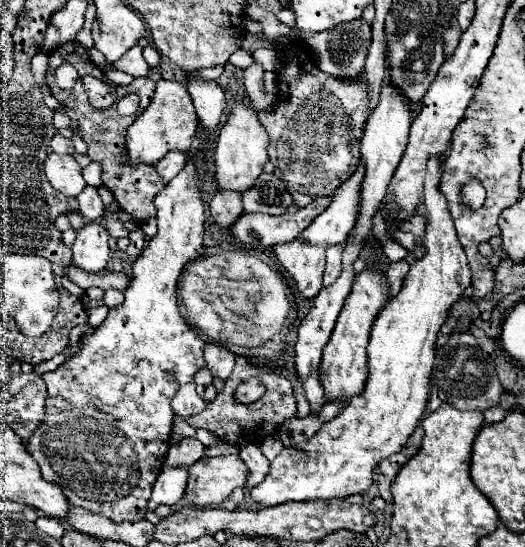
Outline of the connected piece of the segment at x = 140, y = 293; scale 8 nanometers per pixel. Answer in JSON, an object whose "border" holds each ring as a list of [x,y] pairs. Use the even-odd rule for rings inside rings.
{"border":[[[188,153],[188,163],[184,165],[182,173],[176,175],[170,183],[166,183],[166,187],[154,197],[154,205],[156,205],[156,219],[158,219],[158,233],[148,241],[148,247],[138,255],[138,259],[134,261],[132,265],[132,279],[130,279],[130,285],[128,289],[124,291],[126,299],[122,305],[110,309],[106,321],[96,327],[90,335],[86,335],[82,339],[82,345],[80,345],[80,351],[76,355],[72,355],[72,359],[64,365],[60,365],[58,369],[54,371],[48,371],[42,375],[46,387],[48,387],[48,399],[46,399],[46,417],[44,417],[44,423],[38,427],[38,431],[34,431],[34,435],[30,437],[28,441],[28,449],[32,453],[32,457],[36,459],[36,463],[40,465],[42,469],[42,475],[48,479],[48,481],[54,481],[58,485],[64,487],[64,495],[68,497],[70,505],[74,507],[84,507],[88,511],[94,511],[94,513],[100,513],[104,517],[110,517],[114,523],[124,523],[124,521],[140,521],[146,517],[146,503],[152,495],[152,485],[162,469],[162,463],[164,463],[164,453],[168,451],[168,443],[170,443],[170,433],[172,433],[172,419],[174,419],[174,413],[172,413],[172,397],[176,395],[178,391],[178,385],[182,383],[190,383],[194,381],[194,373],[200,371],[202,367],[206,367],[206,361],[204,361],[204,341],[200,337],[196,337],[188,323],[182,319],[180,311],[178,311],[178,305],[176,305],[176,281],[180,277],[180,271],[182,267],[200,257],[204,253],[204,245],[202,245],[202,239],[204,239],[204,229],[206,229],[206,223],[204,223],[204,201],[202,201],[202,189],[200,189],[200,173],[198,173],[198,167],[196,167],[196,159],[194,155]],[[166,371],[172,371],[176,373],[176,381],[168,381],[166,379]]]}

